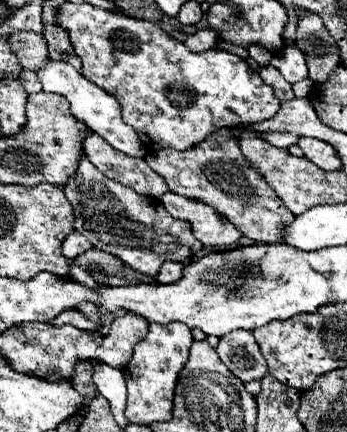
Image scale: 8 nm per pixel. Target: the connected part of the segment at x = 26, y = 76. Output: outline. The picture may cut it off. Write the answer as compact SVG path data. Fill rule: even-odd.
M23 70L21 76L19 76L19 80L21 80L23 88L29 90L29 94L33 94L33 92L41 92L41 84L37 82L37 74L33 74L33 72L29 72L29 70Z

